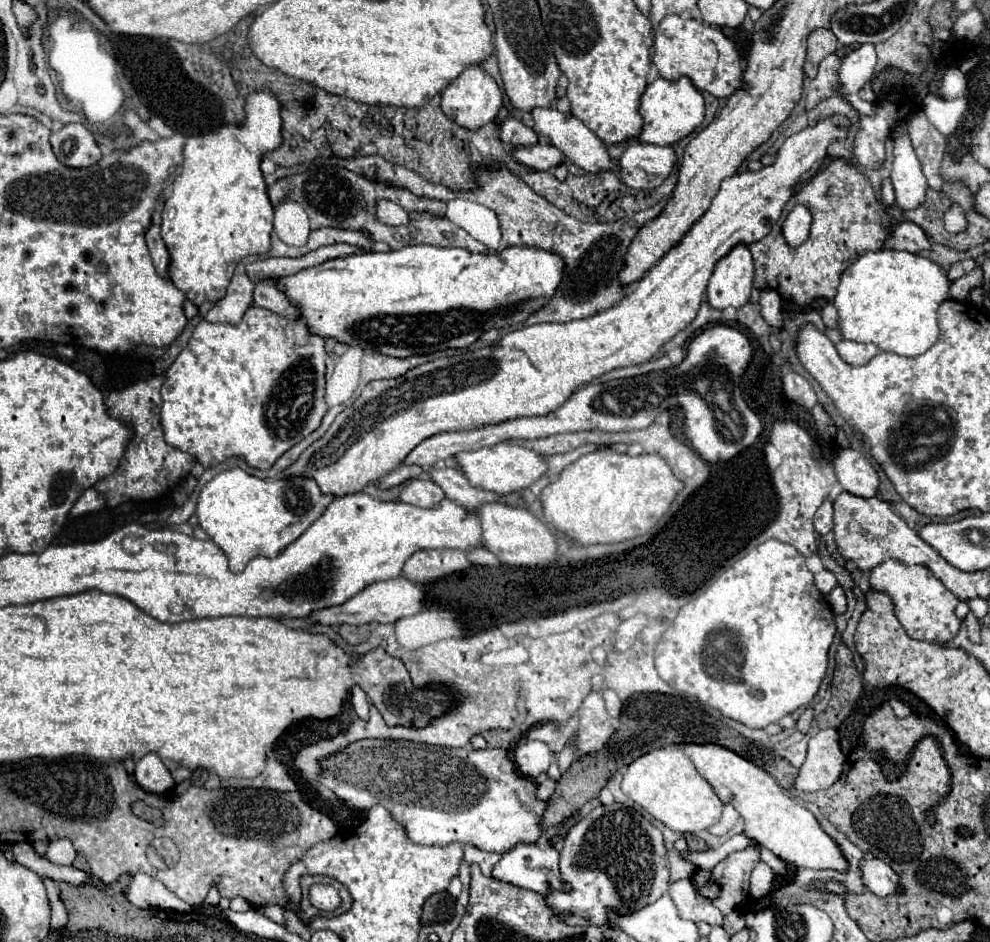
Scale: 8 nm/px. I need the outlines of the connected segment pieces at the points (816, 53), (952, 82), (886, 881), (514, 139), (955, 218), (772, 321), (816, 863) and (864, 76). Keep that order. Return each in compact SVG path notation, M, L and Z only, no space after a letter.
M814 29L808 35L808 47L806 47L806 59L804 59L804 73L814 79L818 73L820 61L836 51L836 37L832 37L832 31L828 29Z
M952 67L952 71L944 73L944 81L940 83L940 97L956 99L956 97L962 97L964 89L968 89L968 85L962 79L962 71L960 69Z
M862 859L860 861L860 871L862 871L862 883L876 895L886 897L898 889L898 877L892 871L890 865L886 865L880 859Z
M508 117L502 123L500 139L502 139L502 143L508 143L508 145L536 145L538 143L538 135L514 117Z
M954 203L952 207L948 207L948 209L944 211L944 229L946 229L948 233L956 235L956 233L966 231L966 227L968 227L968 219L966 219L966 213L962 211L960 205Z
M762 291L760 293L760 307L762 307L762 317L766 319L768 325L772 327L782 327L782 313L780 313L780 295L774 291Z
M680 743L688 759L694 763L698 773L712 785L722 803L730 803L744 817L744 833L756 839L760 845L768 847L776 857L796 865L810 869L836 869L846 871L844 855L838 845L820 829L816 817L802 807L796 799L784 795L782 787L760 767L736 755L734 751L714 745L714 743Z
M864 43L856 51L852 51L850 55L844 57L840 71L838 71L838 77L842 81L842 87L838 91L862 115L874 113L874 105L862 101L858 97L860 87L868 81L868 77L872 77L874 65L876 65L876 49L874 49L872 43Z

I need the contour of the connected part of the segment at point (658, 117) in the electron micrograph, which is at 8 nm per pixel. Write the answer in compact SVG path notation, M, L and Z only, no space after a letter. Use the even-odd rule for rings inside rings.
M658 77L648 85L642 95L640 115L644 117L644 129L638 137L640 143L652 145L674 145L676 141L690 135L704 121L704 97L696 89L696 85L688 77L680 77L678 81L668 81Z

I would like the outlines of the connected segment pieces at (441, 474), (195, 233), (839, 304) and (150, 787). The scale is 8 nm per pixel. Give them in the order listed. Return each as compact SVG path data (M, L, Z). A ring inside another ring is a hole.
M450 467L430 469L430 479L444 489L444 493L450 501L454 501L466 509L476 509L488 501L500 501L500 495L496 495L496 493L472 489L472 485L468 485L468 479L458 469L450 469Z
M268 89L246 95L242 125L220 125L210 133L190 135L184 147L184 167L172 185L172 195L166 199L162 211L162 239L170 251L170 281L186 293L190 301L202 305L204 301L218 301L224 297L228 281L234 275L240 257L250 253L264 255L270 251L270 233L274 209L266 195L264 175L260 171L262 157L282 145L282 105Z
M868 251L848 265L840 275L838 291L832 299L838 311L838 329L844 339L856 343L874 343L882 351L890 351L904 357L916 357L928 351L938 341L936 309L948 299L948 275L934 261L908 251Z
M148 753L136 763L134 779L142 789L156 793L156 795L170 791L174 785L170 771L166 769L166 765L162 763L162 759L156 753Z

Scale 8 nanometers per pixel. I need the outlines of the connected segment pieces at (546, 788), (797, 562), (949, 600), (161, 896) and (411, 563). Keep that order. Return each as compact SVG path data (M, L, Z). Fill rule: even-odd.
M546 779L544 783L538 785L538 789L536 789L536 797L542 799L542 801L548 801L548 797L552 797L552 789L556 789L556 781Z
M770 539L736 561L698 599L680 609L656 647L656 669L672 689L696 697L750 729L764 729L814 699L828 669L828 647L834 633L832 609L816 589L804 557L792 545Z
M884 561L870 573L870 589L882 591L892 599L894 615L912 639L928 643L948 643L958 635L960 619L954 615L960 599L948 591L924 565L900 565L900 561Z
M136 873L132 877L124 895L132 905L142 909L160 909L160 911L178 911L178 913L192 911L192 905L170 893L158 879L152 879L150 875L144 873Z
M422 549L410 555L404 563L404 577L412 583L430 583L444 575L470 567L464 551L458 549Z

